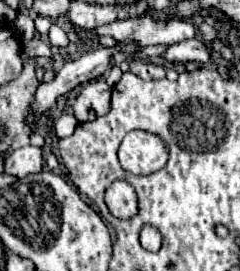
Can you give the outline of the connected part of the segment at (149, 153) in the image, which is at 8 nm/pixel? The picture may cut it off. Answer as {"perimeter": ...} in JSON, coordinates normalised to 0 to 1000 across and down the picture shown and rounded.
{"perimeter":[[[575,476],[542,483],[508,513],[492,542],[492,587],[517,631],[542,631],[550,646],[625,646],[692,609],[700,550],[675,506]]]}

